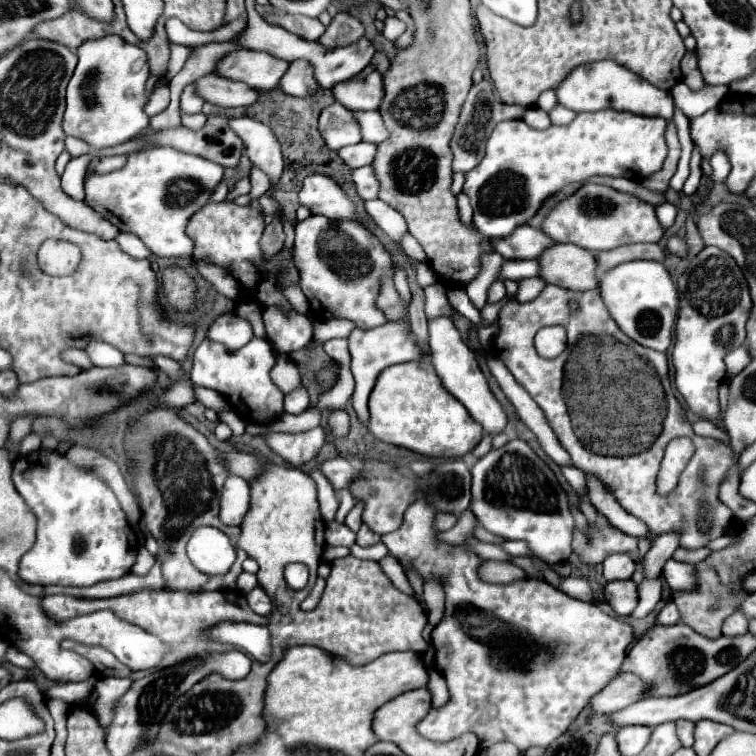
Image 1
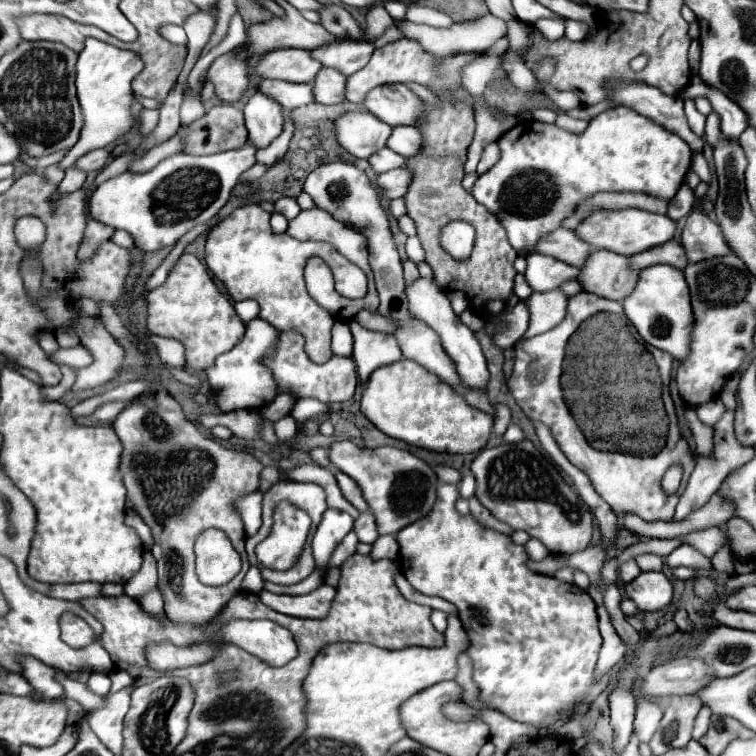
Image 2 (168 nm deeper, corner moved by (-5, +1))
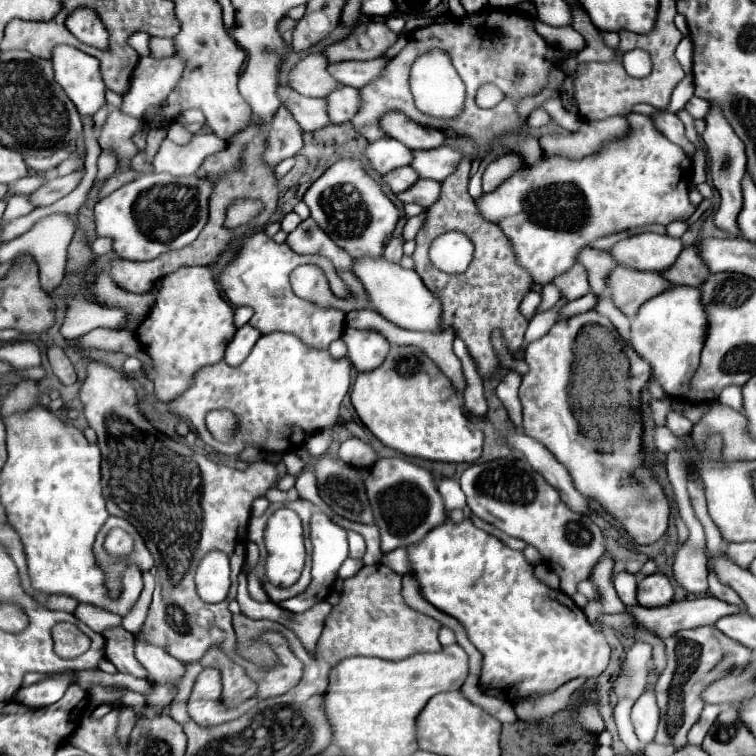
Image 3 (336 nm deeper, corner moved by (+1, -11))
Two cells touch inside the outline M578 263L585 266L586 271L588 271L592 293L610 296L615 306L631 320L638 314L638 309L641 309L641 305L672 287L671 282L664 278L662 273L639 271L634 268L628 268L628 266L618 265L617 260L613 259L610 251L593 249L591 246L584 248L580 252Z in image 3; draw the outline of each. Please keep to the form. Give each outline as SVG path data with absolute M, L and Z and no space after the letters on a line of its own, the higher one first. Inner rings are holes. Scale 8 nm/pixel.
M584 248L578 256L578 263L588 271L590 288L597 295L607 294L607 280L613 269L618 267L617 260L613 259L610 251Z
M618 265L607 280L607 295L615 306L631 320L638 309L654 296L666 292L671 282L662 273L639 271L628 266Z

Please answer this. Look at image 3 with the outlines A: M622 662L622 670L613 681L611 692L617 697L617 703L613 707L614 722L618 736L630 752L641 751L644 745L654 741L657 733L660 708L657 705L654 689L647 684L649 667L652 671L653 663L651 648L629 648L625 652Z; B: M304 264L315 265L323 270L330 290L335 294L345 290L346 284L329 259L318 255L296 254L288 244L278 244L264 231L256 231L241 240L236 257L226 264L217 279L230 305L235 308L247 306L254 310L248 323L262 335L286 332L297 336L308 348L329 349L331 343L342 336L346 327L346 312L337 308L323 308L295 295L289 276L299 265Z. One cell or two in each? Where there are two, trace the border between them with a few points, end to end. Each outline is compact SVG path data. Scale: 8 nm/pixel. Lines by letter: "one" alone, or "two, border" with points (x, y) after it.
A: two, border (649, 686), (634, 702), (629, 715), (633, 731), (643, 745)
B: one

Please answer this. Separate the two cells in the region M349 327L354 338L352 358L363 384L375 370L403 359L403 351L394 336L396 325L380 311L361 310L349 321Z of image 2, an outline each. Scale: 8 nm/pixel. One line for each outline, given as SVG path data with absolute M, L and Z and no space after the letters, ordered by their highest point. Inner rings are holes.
M363 309L356 314L354 320L358 321L358 324L362 325L363 328L378 332L387 332L388 334L394 334L396 328L394 321L387 319L380 311L371 313L367 309Z
M354 319L349 321L349 327L354 338L352 358L363 384L375 370L403 359L403 351L394 334L363 328Z

